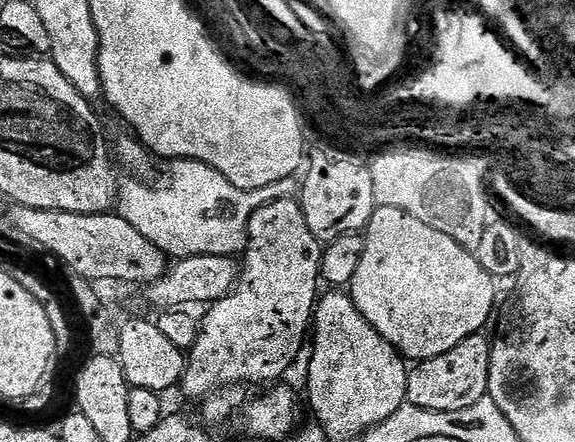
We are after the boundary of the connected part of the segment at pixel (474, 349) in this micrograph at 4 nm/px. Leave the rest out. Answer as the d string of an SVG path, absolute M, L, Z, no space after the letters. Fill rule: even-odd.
M483 335L466 337L453 351L420 361L408 372L406 404L434 413L452 413L473 407L473 403L487 396L490 362L491 341Z

